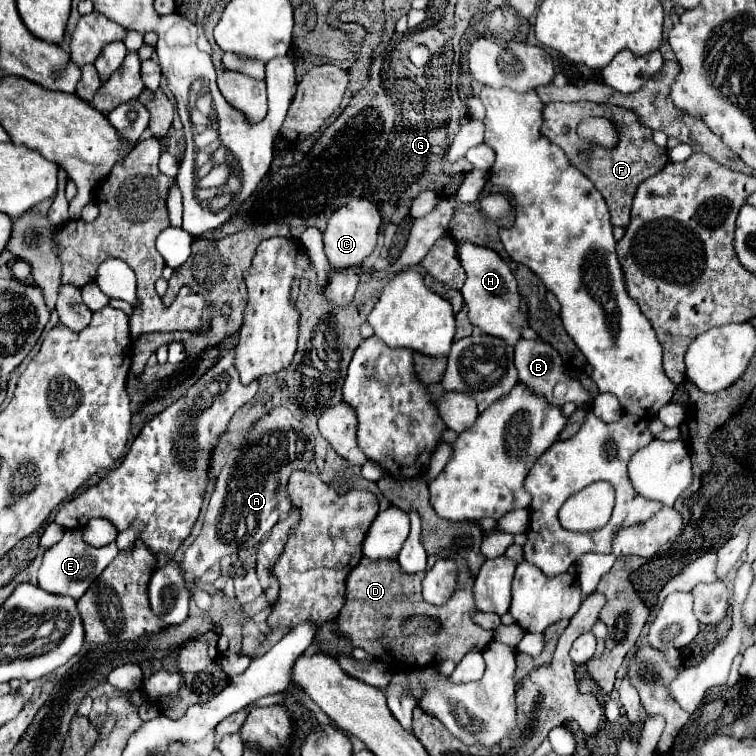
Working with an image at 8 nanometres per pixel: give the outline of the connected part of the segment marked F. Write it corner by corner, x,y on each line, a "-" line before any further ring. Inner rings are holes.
588,101
546,103
544,111
542,111
540,131
546,139
556,143
566,153
570,163
578,171
582,171
594,183
594,187
602,193
602,197
610,209
610,221
616,227
628,225
630,207
632,207
632,199
634,199
638,185
642,181
646,181
648,177
656,175
666,163
670,163
668,151
660,149
652,141
652,129
640,125
638,117
632,111
616,107
616,105
598,105
598,103
588,103
-
588,117
604,117
604,119
612,121
616,131
618,131
618,137
620,137
618,145
612,149
604,149
604,147
582,141
578,135
578,125
580,125
580,121
584,121

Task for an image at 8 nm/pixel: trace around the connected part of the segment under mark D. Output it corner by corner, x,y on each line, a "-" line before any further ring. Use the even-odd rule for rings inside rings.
364,557
346,579
346,603
336,619
338,631
350,639
352,647
364,649
366,653
382,661
392,673
402,671
400,655
406,665
434,665
438,663
438,659
452,659
460,663
466,653
484,651
486,645
492,641
492,631
486,631
472,621
472,611
476,609
472,597
474,577
470,575
466,561
462,561
460,557
456,559
456,565
456,593
450,597
448,603
436,607
428,605
420,595
424,573
406,573
396,559
370,561
-
414,615
438,621
438,631
422,629
418,633
404,633
404,621

